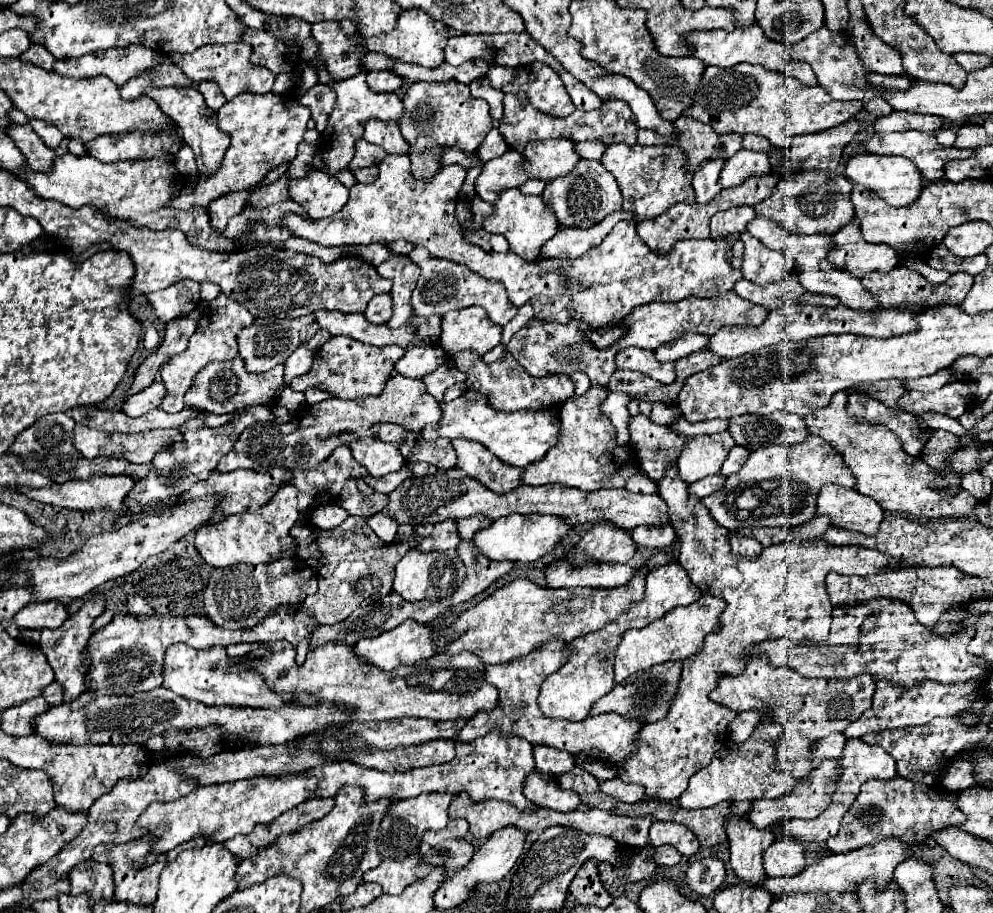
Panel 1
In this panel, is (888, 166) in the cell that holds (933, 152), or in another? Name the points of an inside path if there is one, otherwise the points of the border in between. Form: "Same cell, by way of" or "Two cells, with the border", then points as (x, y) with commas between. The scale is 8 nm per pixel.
Two cells, with the border (867, 152), (874, 153), (874, 155), (901, 156), (907, 158), (908, 160), (911, 160), (919, 168), (921, 175), (927, 180), (927, 183)

